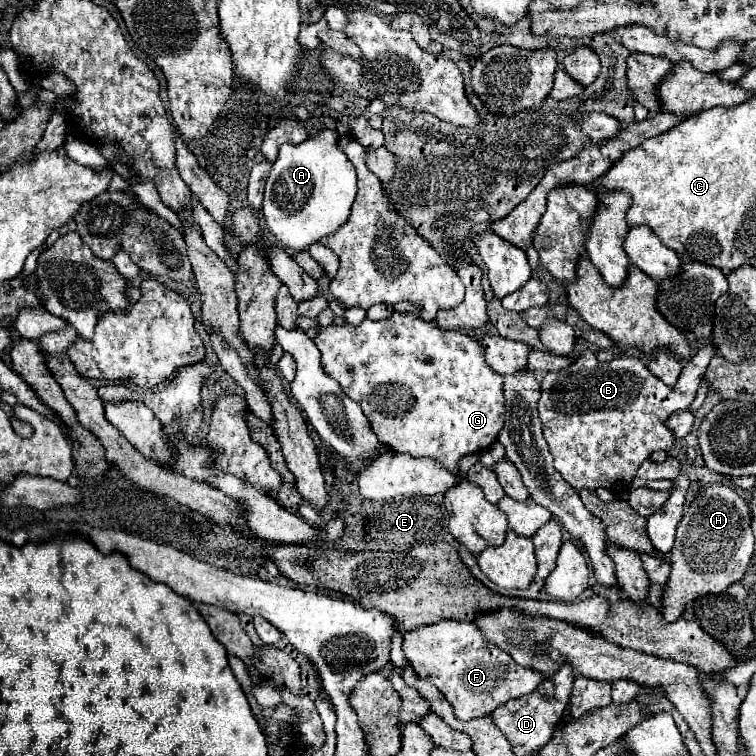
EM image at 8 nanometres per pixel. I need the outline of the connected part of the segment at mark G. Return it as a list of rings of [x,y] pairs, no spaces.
[[[392,313],[390,317],[382,319],[382,321],[370,321],[370,319],[364,319],[360,325],[330,325],[330,327],[320,327],[318,329],[318,335],[314,337],[314,343],[316,347],[320,349],[322,353],[322,365],[324,365],[324,371],[336,379],[342,387],[342,391],[352,397],[364,411],[364,415],[368,417],[370,425],[372,425],[372,431],[376,433],[376,437],[392,451],[396,453],[410,453],[412,457],[430,457],[430,459],[436,459],[438,463],[446,465],[446,469],[450,469],[450,473],[458,475],[458,459],[464,457],[464,455],[472,455],[472,453],[478,453],[478,451],[484,451],[488,449],[496,439],[498,439],[498,431],[502,429],[502,413],[504,413],[504,405],[506,405],[506,399],[504,399],[504,377],[496,375],[490,365],[486,365],[486,359],[484,359],[484,353],[482,353],[482,345],[472,339],[470,335],[462,333],[462,331],[446,331],[446,329],[438,329],[438,325],[428,323],[428,321],[422,321],[418,315],[414,313]]]

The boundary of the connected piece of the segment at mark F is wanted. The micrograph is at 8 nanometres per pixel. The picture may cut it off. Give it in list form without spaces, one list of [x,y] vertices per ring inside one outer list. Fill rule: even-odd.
[[[440,621],[434,625],[420,625],[404,635],[402,651],[414,671],[436,685],[450,701],[460,721],[486,717],[506,701],[532,693],[544,679],[542,673],[518,665],[506,651],[488,643],[472,623]]]

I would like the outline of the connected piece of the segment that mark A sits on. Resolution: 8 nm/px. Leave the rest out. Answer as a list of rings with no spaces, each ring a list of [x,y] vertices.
[[[324,129],[316,133],[314,137],[308,137],[300,145],[284,143],[280,147],[278,159],[272,165],[270,177],[266,181],[266,193],[264,193],[264,219],[270,229],[270,233],[276,237],[278,245],[288,247],[292,251],[306,251],[312,243],[318,243],[322,237],[338,231],[342,225],[346,225],[350,217],[352,203],[358,195],[358,177],[356,169],[346,157],[346,153],[336,145],[338,131],[336,129]]]

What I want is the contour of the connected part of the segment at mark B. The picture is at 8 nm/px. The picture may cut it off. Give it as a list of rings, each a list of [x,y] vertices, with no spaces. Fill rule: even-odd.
[[[714,345],[698,349],[674,387],[658,381],[638,357],[616,357],[600,363],[592,351],[584,351],[566,371],[548,373],[540,383],[538,413],[556,469],[566,483],[574,489],[604,487],[612,493],[628,489],[638,467],[654,451],[668,451],[674,445],[676,437],[666,421],[672,413],[692,405],[712,357]]]

